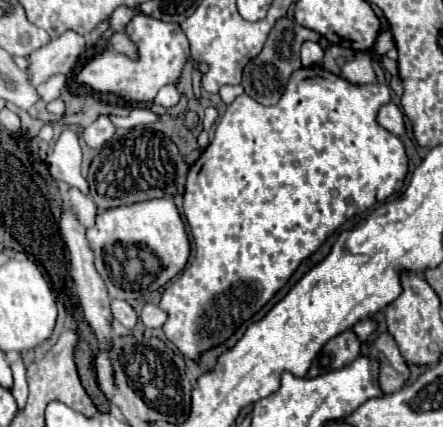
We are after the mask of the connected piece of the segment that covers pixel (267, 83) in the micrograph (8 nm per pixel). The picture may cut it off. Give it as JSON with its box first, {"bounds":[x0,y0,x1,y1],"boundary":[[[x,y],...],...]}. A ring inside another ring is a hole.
{"bounds":[242,18,318,106],"boundary":[[[282,18],[278,20],[278,24],[272,28],[262,52],[248,62],[248,66],[244,68],[244,74],[242,74],[242,86],[244,86],[244,92],[254,98],[256,102],[264,104],[264,106],[272,106],[280,100],[280,96],[284,94],[286,90],[286,84],[292,76],[292,72],[296,72],[298,68],[302,68],[302,62],[300,62],[300,46],[304,40],[318,40],[318,34],[314,30],[308,30],[288,18]]]}

